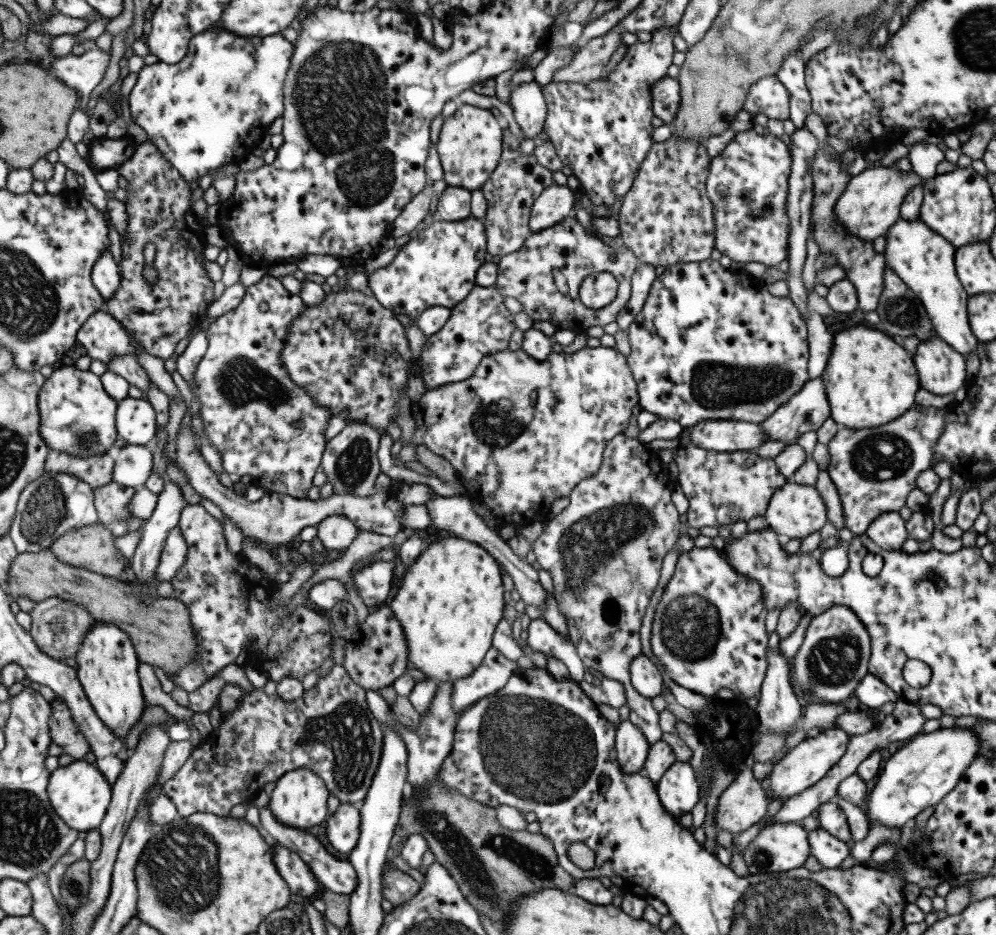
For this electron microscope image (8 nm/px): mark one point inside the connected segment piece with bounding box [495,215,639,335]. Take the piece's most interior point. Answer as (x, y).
(544, 275)

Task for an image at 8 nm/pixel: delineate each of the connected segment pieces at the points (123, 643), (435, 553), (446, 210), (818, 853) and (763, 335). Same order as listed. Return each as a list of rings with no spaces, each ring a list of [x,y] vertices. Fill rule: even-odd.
[[[92,621],[75,654],[77,676],[98,718],[125,741],[128,731],[140,720],[145,709],[144,694],[138,675],[138,663],[131,638],[120,627]]]
[[[452,534],[426,545],[404,574],[389,606],[402,627],[410,667],[421,673],[422,677],[439,683],[470,676],[482,664],[492,647],[495,628],[503,617],[502,611],[506,603],[504,591],[499,563],[480,545]]]
[[[446,186],[438,199],[437,218],[455,221],[471,216],[471,192],[466,188]]]
[[[822,828],[808,832],[811,855],[822,864],[824,869],[838,869],[841,862],[851,854],[845,840],[837,839]]]
[[[706,259],[700,263],[678,263],[667,267],[660,276],[656,277],[645,299],[642,310],[636,314],[635,319],[627,328],[631,344],[627,364],[637,382],[639,410],[656,414],[658,419],[674,420],[683,429],[694,427],[704,420],[734,420],[761,424],[764,419],[768,419],[780,406],[800,392],[804,383],[809,379],[809,344],[805,320],[789,295],[787,297],[772,295],[761,280],[750,277],[748,274],[736,274],[730,268],[722,267],[717,260]]]

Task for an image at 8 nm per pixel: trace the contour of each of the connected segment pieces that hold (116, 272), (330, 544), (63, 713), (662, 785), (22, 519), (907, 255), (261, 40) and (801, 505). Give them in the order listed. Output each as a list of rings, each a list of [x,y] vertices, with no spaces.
[[[105,250],[94,263],[91,270],[91,279],[104,300],[111,299],[116,289],[120,287],[121,270],[114,261],[112,253]]]
[[[332,515],[319,522],[318,538],[326,549],[344,551],[358,535],[354,522],[342,515]]]
[[[56,696],[50,704],[52,714],[49,729],[52,744],[61,746],[63,754],[72,756],[74,761],[82,759],[89,752],[89,744],[78,730],[67,704],[59,696]]]
[[[676,761],[660,778],[656,792],[663,807],[680,819],[698,804],[699,782],[689,762]]]
[[[44,472],[21,492],[9,536],[19,553],[40,552],[58,537],[98,522],[93,487],[66,472]]]
[[[919,218],[916,220],[898,219],[888,232],[887,243],[883,257],[885,264],[906,283],[925,306],[927,315],[934,325],[937,336],[948,343],[956,352],[965,358],[970,353],[977,354],[977,338],[970,328],[967,300],[968,294],[964,290],[955,269],[956,247],[943,236],[930,230]]]
[[[212,27],[206,29],[204,32],[193,36],[189,40],[188,54],[178,64],[165,64],[158,61],[151,66],[145,65],[142,70],[138,72],[138,78],[130,95],[128,96],[129,109],[131,118],[143,128],[147,134],[147,140],[152,141],[158,150],[164,155],[164,158],[187,180],[198,180],[204,176],[208,170],[219,170],[223,164],[228,162],[240,162],[246,157],[252,155],[252,150],[260,146],[262,138],[268,132],[268,126],[282,116],[284,110],[284,95],[283,88],[285,78],[289,69],[290,57],[292,57],[293,45],[280,33],[278,35],[270,36],[238,36],[230,31],[225,31],[222,28]]]
[[[787,482],[779,488],[770,499],[766,512],[768,527],[778,536],[787,536],[790,539],[805,539],[811,534],[820,531],[827,523],[827,506],[815,486]]]

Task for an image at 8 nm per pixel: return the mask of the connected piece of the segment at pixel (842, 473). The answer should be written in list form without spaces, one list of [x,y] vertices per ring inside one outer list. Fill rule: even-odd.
[[[933,407],[908,410],[889,424],[875,428],[850,429],[842,428],[828,443],[830,465],[828,474],[838,489],[844,511],[844,526],[854,535],[862,535],[873,523],[873,520],[885,512],[898,512],[906,504],[906,497],[916,488],[917,479],[928,469],[933,469],[934,446],[942,436],[946,420],[946,410]]]

